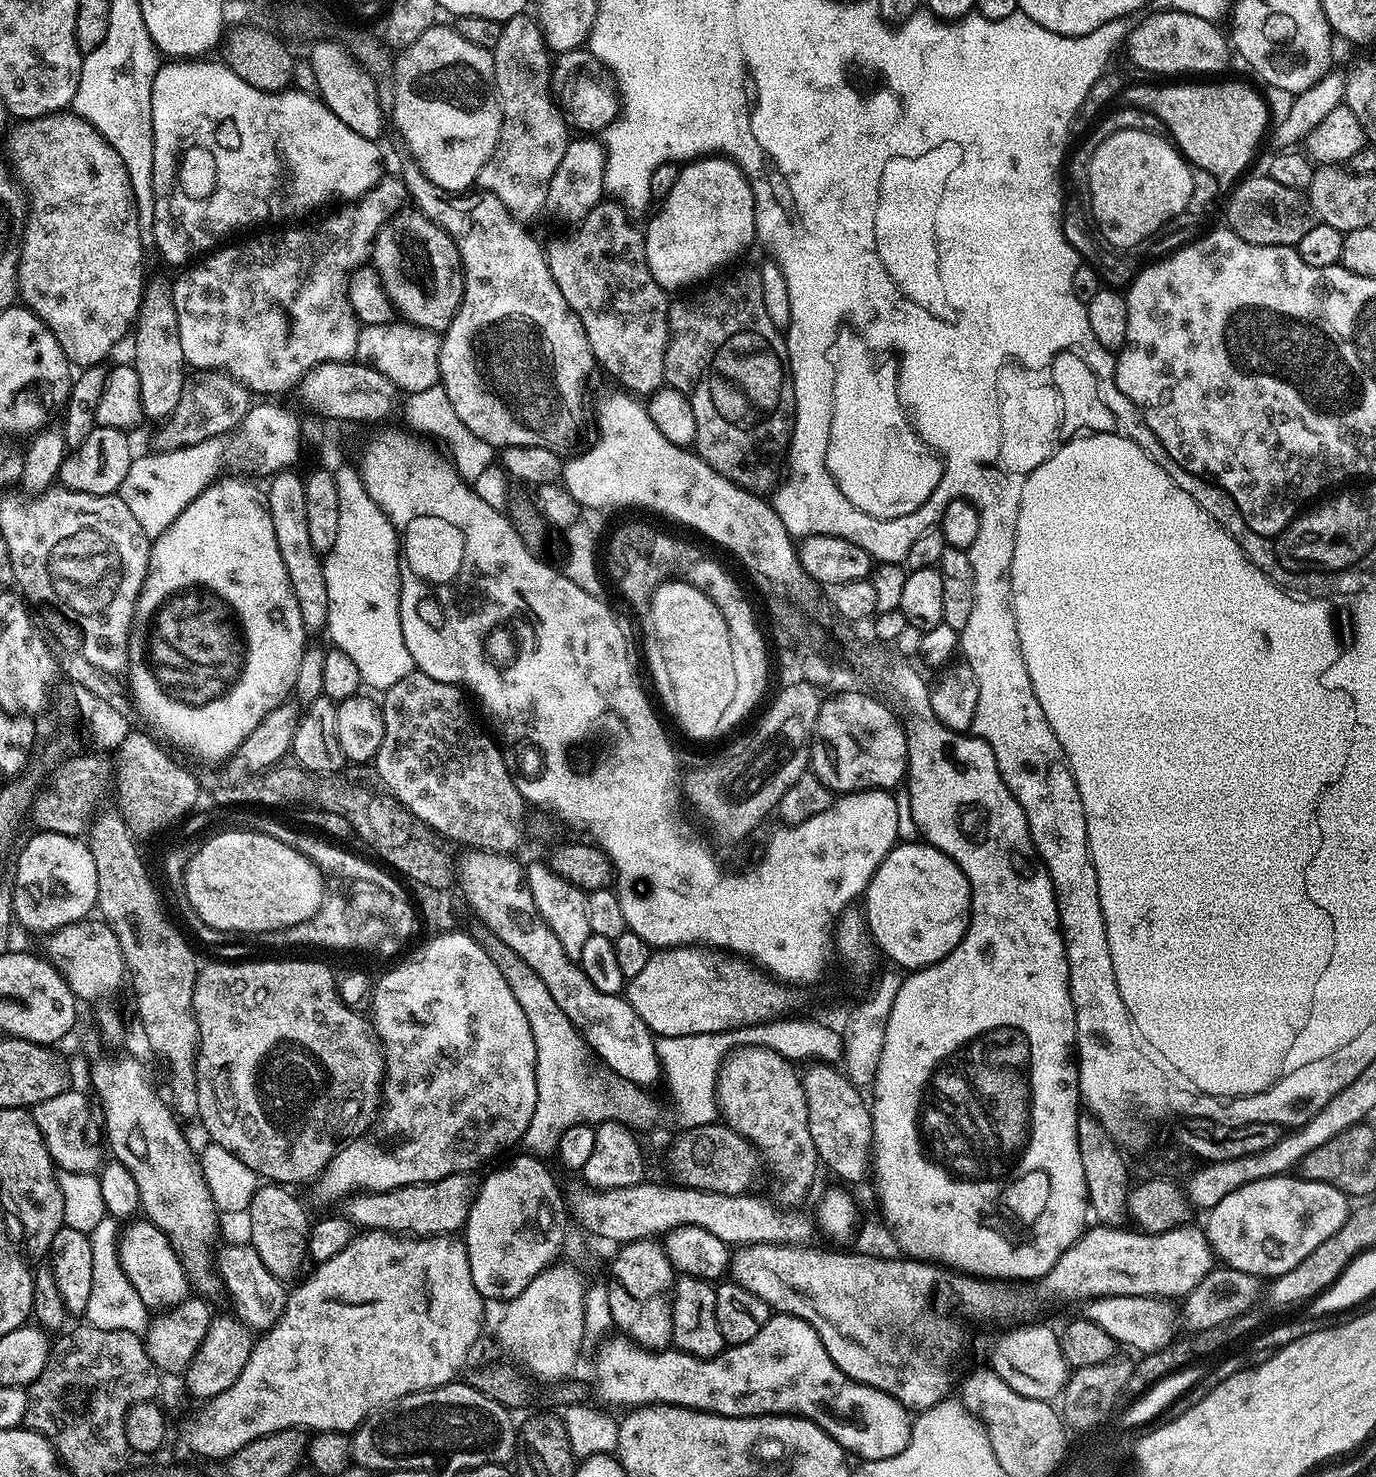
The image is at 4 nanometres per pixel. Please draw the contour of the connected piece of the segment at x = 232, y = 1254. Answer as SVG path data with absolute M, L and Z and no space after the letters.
M251 1243L228 1244L221 1252L219 1249L214 1256L214 1272L218 1280L224 1283L224 1288L232 1299L231 1311L236 1319L253 1330L267 1330L274 1327L284 1309L286 1288L280 1285L281 1277L277 1273L266 1270L266 1262L258 1258Z

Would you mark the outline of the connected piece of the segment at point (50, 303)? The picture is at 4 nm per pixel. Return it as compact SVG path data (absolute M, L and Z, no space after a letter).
M71 111L58 112L54 116L39 116L36 120L26 120L17 123L15 126L17 128L16 133L12 136L13 161L11 160L11 163L14 165L15 175L22 185L23 191L26 193L27 203L30 205L28 225L24 228L24 242L20 249L19 299L22 301L23 307L29 308L51 330L54 338L58 338L58 346L62 346L64 356L68 359L69 365L76 367L77 364L77 369L80 370L103 365L105 363L103 360L115 350L116 343L127 332L129 335L130 329L136 324L142 299L146 294L146 290L143 290L144 278L142 276L144 272L142 264L144 248L140 242L142 225L136 213L136 203L132 200L130 178L126 174L122 158L118 158L115 150L102 137L97 135L85 120Z

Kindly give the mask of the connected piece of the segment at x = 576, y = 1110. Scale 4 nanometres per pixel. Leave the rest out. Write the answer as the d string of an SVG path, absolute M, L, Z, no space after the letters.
M476 922L470 928L470 935L484 947L486 954L494 958L494 966L502 970L502 978L514 990L514 998L518 998L518 1006L522 1006L522 1014L530 1022L530 1034L534 1034L536 1047L536 1085L538 1086L538 1102L534 1106L534 1118L530 1118L530 1126L526 1130L522 1144L529 1153L541 1158L548 1158L555 1153L556 1143L570 1126L576 1124L576 1116L580 1116L580 1076L586 1071L586 1065L580 1061L580 1050L584 1048L579 1032L560 1012L560 1007L550 998L550 990L542 978L526 964L506 942L499 940L483 922Z

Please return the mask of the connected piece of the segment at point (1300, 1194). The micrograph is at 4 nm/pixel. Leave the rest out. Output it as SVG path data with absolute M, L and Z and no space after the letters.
M1296 1174L1271 1176L1258 1182L1246 1182L1246 1186L1238 1186L1231 1194L1226 1194L1218 1206L1207 1209L1208 1224L1206 1235L1213 1253L1220 1256L1225 1265L1238 1270L1245 1277L1268 1276L1275 1278L1294 1270L1314 1246L1322 1246L1326 1238L1330 1238L1346 1222L1350 1211L1349 1197L1334 1186L1326 1186L1322 1182L1310 1182L1300 1179Z

